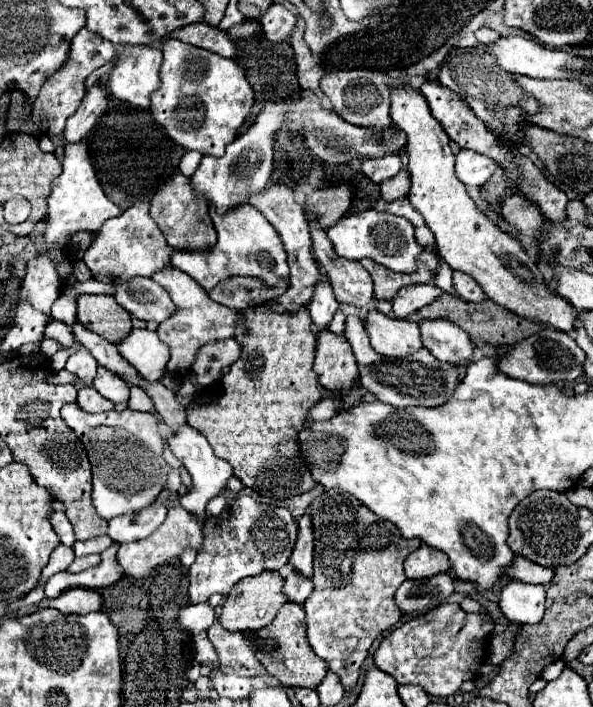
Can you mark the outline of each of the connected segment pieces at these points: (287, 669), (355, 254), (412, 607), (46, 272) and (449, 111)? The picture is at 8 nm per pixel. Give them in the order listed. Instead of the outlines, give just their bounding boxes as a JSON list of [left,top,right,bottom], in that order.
[[255,601,327,689],[327,211,421,271],[395,573,453,613],[19,251,63,313],[419,79,513,169]]

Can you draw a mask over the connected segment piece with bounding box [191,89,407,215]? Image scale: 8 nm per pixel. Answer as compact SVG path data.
M301 89L299 93L301 96L299 99L283 103L266 103L255 119L255 123L243 135L239 135L231 145L227 145L227 151L223 157L205 155L199 169L195 171L195 175L191 179L195 197L205 199L207 203L211 203L217 209L219 215L225 215L227 211L245 205L251 195L261 193L267 185L271 171L274 171L273 146L275 136L281 129L303 135L305 147L311 151L311 157L319 159L327 165L349 163L355 157L379 159L379 157L393 155L393 153L405 149L407 135L401 129L395 129L397 135L385 143L369 127L351 125L351 123L343 121L337 113L323 107L309 89Z

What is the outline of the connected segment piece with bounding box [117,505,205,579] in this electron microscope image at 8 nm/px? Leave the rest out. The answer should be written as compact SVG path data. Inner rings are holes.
M173 505L167 511L167 519L149 537L131 541L131 543L121 543L121 547L117 551L117 563L123 567L123 571L127 575L131 575L135 579L147 577L155 567L167 565L169 561L177 559L185 549L199 551L203 545L203 525L205 525L205 521L201 521L193 513L185 511L181 505Z

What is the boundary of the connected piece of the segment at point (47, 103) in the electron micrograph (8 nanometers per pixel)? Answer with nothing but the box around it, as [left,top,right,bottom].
[31,29,115,137]

